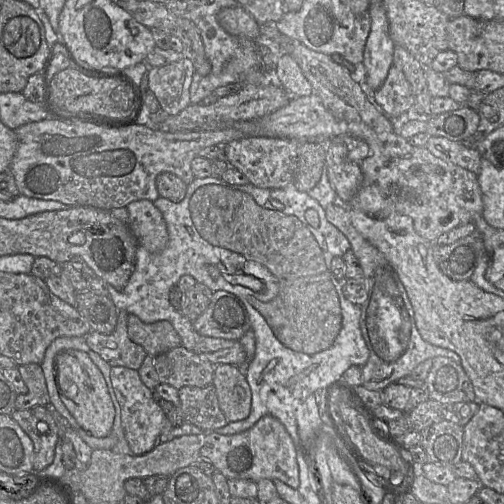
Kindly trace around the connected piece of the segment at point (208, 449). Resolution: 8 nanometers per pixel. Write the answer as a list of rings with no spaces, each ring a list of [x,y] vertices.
[[[263,416],[253,427],[237,434],[220,434],[217,431],[203,432],[200,456],[209,460],[217,471],[228,480],[262,479],[280,480],[293,489],[298,489],[299,467],[296,447],[284,425],[274,416]]]

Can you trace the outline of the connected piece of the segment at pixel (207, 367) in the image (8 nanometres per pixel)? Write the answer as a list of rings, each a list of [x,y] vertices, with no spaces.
[[[182,345],[156,356],[154,367],[161,384],[177,389],[211,385],[215,370],[210,361]]]

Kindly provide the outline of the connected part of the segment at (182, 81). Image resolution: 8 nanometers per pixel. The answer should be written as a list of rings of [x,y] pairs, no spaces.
[[[186,56],[177,62],[148,69],[148,87],[162,111],[177,115],[191,104],[190,86],[195,72],[192,60]]]

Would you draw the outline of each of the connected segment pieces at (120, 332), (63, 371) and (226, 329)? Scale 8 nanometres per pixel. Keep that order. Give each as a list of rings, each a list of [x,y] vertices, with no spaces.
[[[118,310],[118,319],[114,331],[102,334],[91,330],[85,336],[87,345],[113,366],[122,366],[138,370],[148,355],[144,348],[133,342],[127,330],[129,313]]]
[[[75,349],[58,353],[55,357],[55,382],[61,401],[77,423],[94,437],[108,436],[113,427],[115,409],[104,376],[89,355]]]
[[[219,290],[203,314],[193,320],[194,329],[202,337],[239,340],[251,329],[244,302],[236,295]]]

